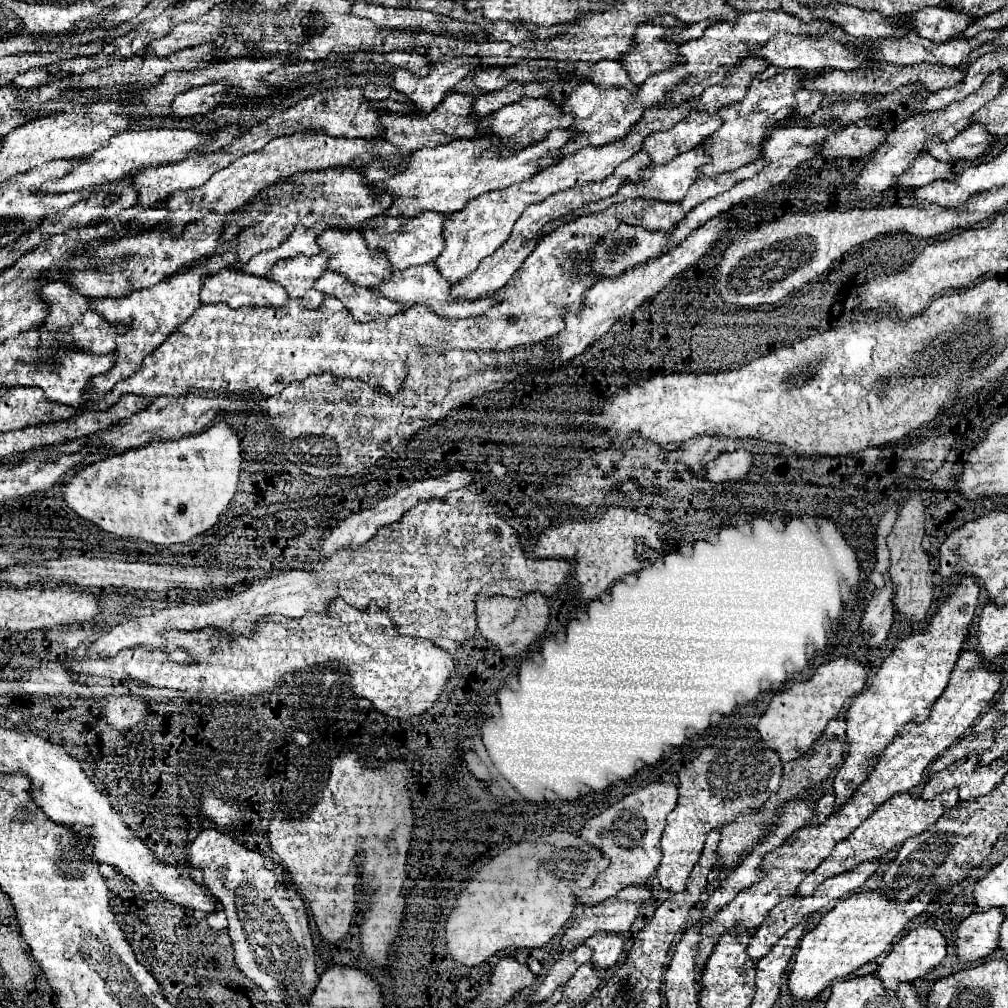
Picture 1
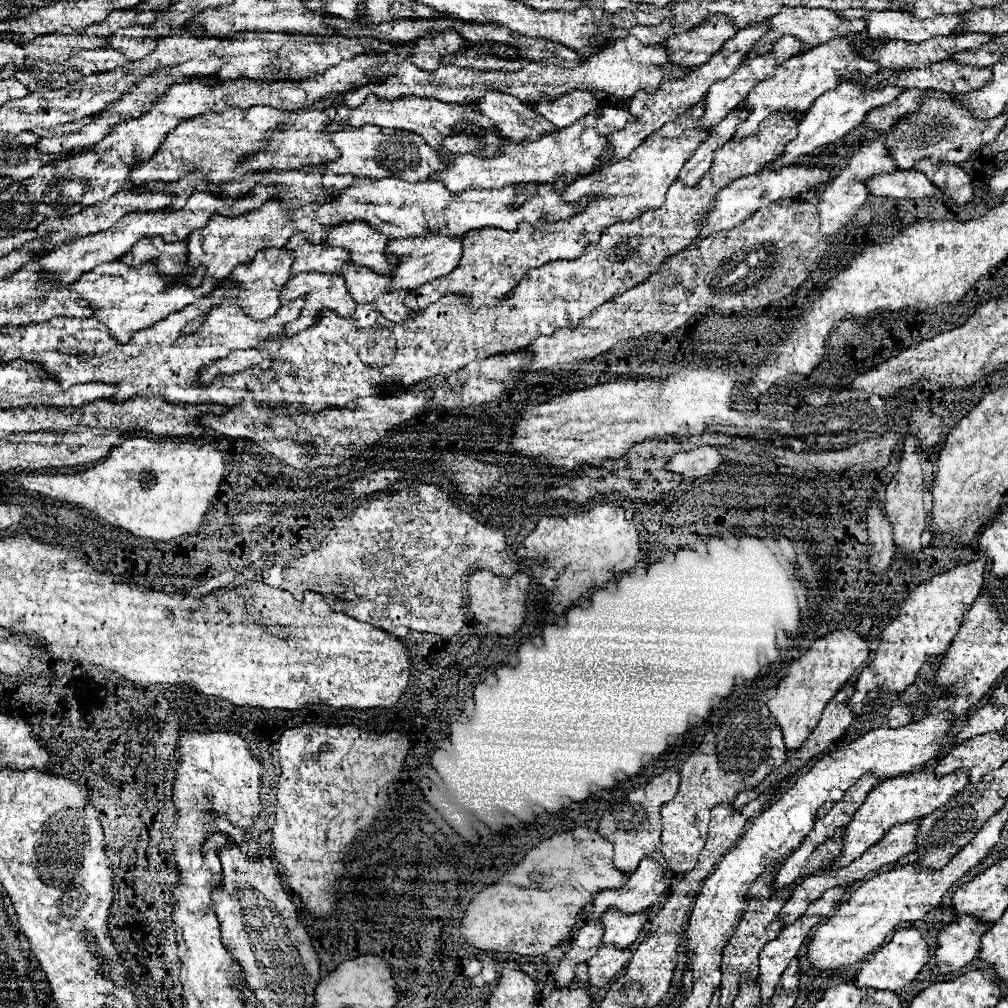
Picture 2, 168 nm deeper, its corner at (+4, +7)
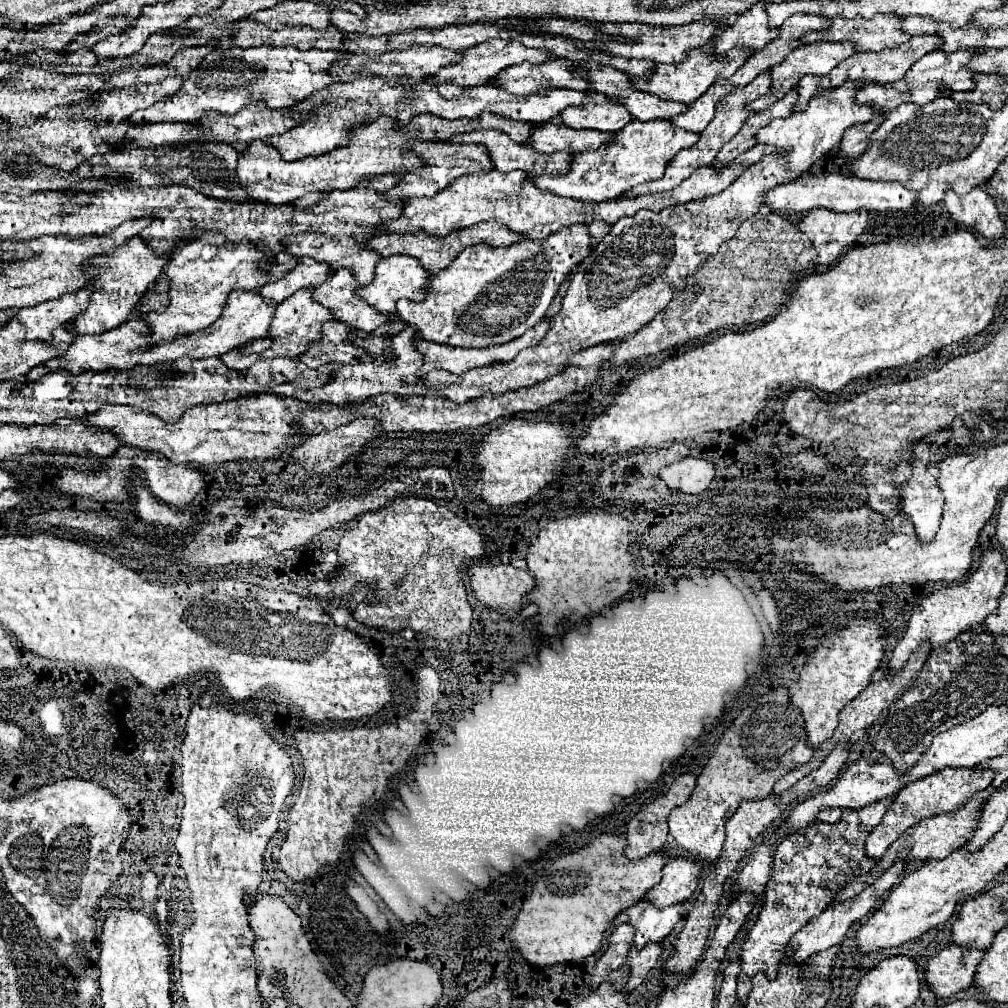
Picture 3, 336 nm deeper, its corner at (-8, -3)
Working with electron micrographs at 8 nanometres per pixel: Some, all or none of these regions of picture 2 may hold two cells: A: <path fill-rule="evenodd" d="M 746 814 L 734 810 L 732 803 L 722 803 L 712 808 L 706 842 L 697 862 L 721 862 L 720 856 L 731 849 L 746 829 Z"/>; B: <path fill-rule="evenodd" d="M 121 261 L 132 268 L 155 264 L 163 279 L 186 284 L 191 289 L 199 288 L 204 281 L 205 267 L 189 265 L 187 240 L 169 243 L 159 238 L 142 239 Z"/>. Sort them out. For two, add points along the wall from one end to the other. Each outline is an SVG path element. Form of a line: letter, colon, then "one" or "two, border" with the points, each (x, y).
A: one
B: one

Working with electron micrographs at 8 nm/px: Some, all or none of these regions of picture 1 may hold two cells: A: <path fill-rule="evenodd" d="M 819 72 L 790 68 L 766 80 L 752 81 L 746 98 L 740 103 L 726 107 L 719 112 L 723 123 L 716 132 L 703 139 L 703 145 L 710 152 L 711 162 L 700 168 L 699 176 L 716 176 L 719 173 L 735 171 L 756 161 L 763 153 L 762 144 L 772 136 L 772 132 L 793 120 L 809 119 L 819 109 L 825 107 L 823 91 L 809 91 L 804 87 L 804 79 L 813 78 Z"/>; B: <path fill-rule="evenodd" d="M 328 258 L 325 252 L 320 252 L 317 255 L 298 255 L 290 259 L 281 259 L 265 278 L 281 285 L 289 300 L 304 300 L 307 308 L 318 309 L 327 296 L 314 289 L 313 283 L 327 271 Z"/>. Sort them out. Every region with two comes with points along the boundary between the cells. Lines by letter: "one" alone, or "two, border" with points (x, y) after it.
A: one
B: one

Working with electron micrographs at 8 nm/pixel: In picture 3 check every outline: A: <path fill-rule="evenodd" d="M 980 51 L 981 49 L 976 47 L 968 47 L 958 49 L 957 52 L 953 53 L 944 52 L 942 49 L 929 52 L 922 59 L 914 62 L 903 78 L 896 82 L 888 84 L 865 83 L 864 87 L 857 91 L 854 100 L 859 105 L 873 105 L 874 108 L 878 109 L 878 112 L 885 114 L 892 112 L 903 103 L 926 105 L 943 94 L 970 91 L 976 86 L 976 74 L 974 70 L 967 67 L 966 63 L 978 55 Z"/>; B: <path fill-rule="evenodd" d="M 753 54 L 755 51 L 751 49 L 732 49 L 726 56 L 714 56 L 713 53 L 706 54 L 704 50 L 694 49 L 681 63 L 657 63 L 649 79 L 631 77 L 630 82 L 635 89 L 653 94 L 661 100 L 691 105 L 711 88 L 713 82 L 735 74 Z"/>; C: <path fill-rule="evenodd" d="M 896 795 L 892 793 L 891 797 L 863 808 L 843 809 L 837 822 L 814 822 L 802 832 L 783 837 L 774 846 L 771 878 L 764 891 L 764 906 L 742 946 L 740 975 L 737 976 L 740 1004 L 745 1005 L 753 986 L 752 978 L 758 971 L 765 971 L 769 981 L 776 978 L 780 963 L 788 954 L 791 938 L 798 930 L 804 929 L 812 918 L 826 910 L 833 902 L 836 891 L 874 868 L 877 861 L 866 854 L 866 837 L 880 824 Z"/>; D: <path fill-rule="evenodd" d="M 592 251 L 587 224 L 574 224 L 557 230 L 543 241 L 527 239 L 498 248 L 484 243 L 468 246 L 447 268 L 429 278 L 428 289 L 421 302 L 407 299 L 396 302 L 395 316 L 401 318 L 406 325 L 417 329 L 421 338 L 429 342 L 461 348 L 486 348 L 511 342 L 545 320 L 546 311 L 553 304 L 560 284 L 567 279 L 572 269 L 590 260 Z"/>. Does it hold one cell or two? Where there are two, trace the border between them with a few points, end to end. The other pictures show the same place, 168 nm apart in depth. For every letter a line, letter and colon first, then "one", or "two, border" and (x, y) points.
A: one
B: one
C: one
D: one

